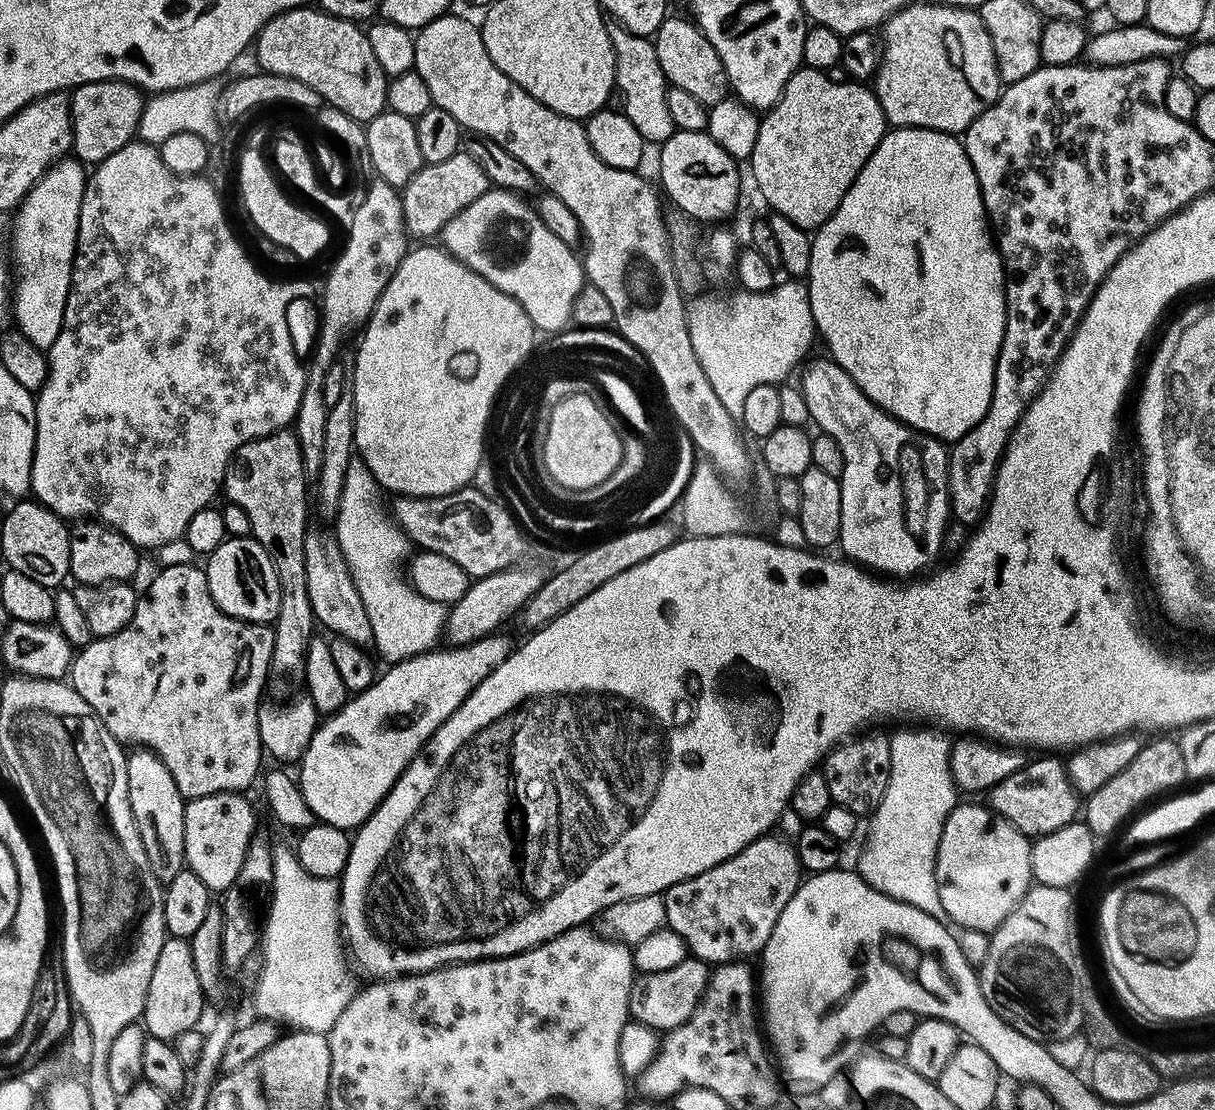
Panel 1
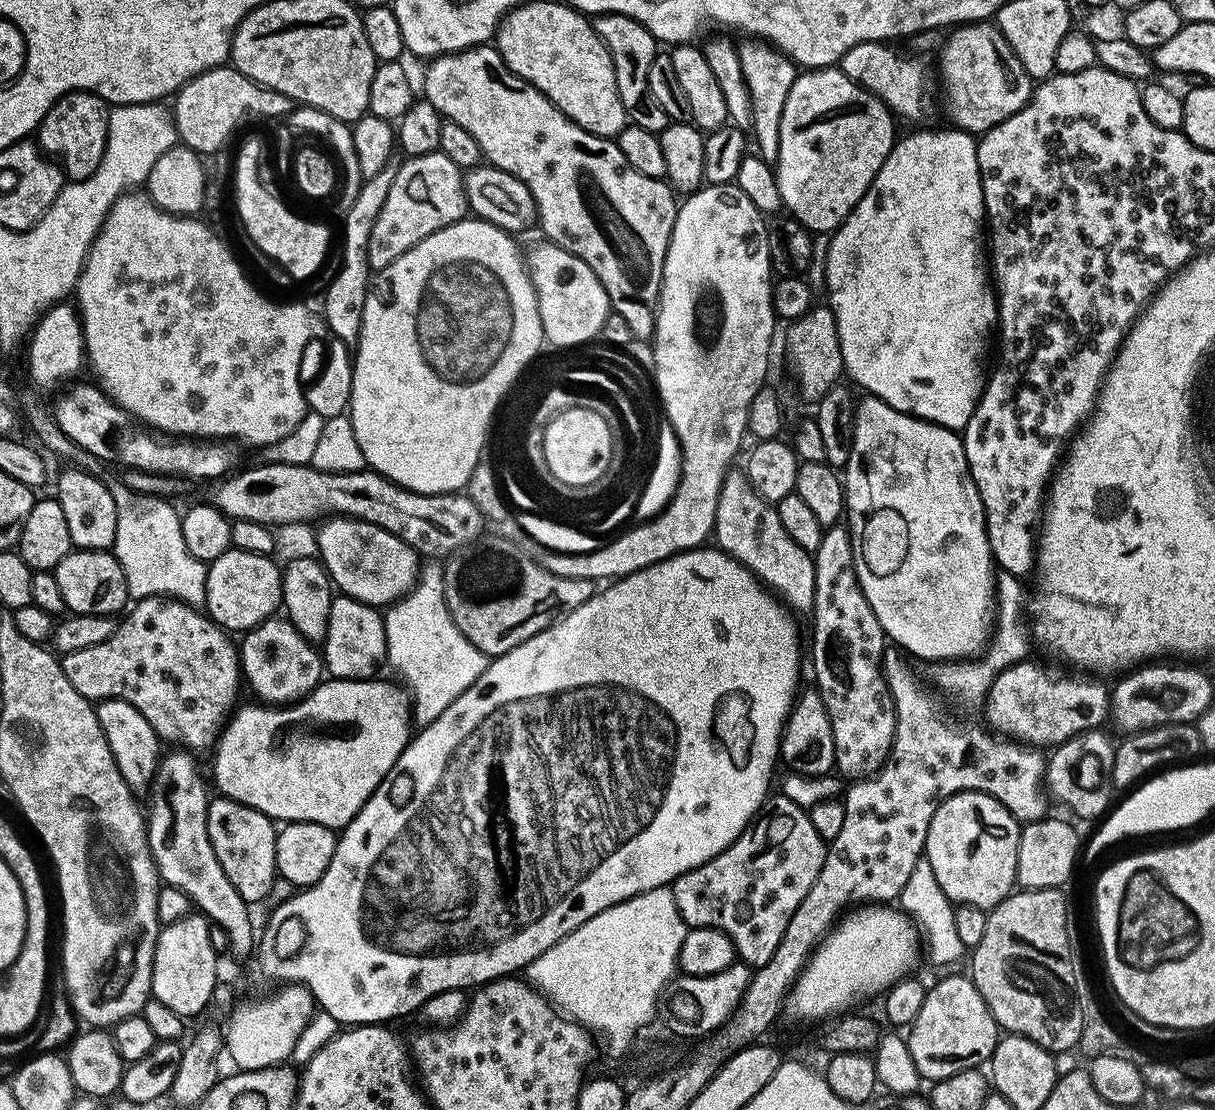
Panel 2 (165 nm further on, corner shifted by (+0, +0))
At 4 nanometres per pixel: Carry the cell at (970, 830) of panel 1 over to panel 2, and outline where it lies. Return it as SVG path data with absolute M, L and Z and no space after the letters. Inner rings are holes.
M959 792L943 800L932 815L924 843L924 856L930 862L930 870L934 870L934 878L938 878L938 886L942 886L942 894L946 894L953 905L970 904L985 910L995 908L1012 895L1017 887L1021 827L1021 821L1014 819L1002 802L987 796L985 792Z

